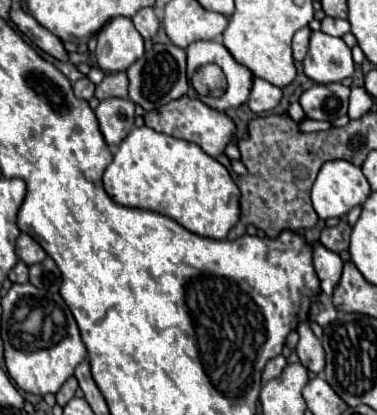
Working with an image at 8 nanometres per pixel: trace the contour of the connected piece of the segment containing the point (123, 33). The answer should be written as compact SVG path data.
M112 18L96 36L96 60L104 72L120 72L144 56L144 38L130 18Z

